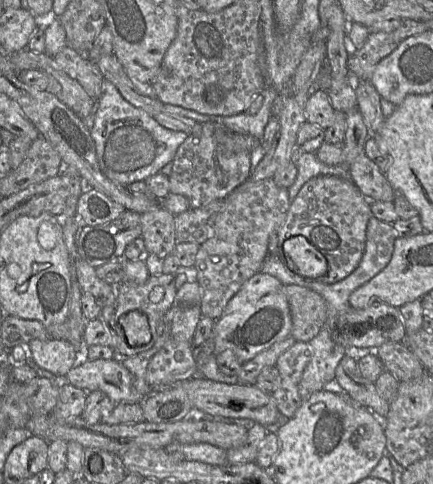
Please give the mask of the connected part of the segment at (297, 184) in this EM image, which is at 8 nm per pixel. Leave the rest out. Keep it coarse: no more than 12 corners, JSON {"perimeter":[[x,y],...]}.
{"perimeter":[[302,153],[297,177],[288,188],[292,202],[301,188],[320,175],[351,180],[345,165],[330,166],[314,153]]}

